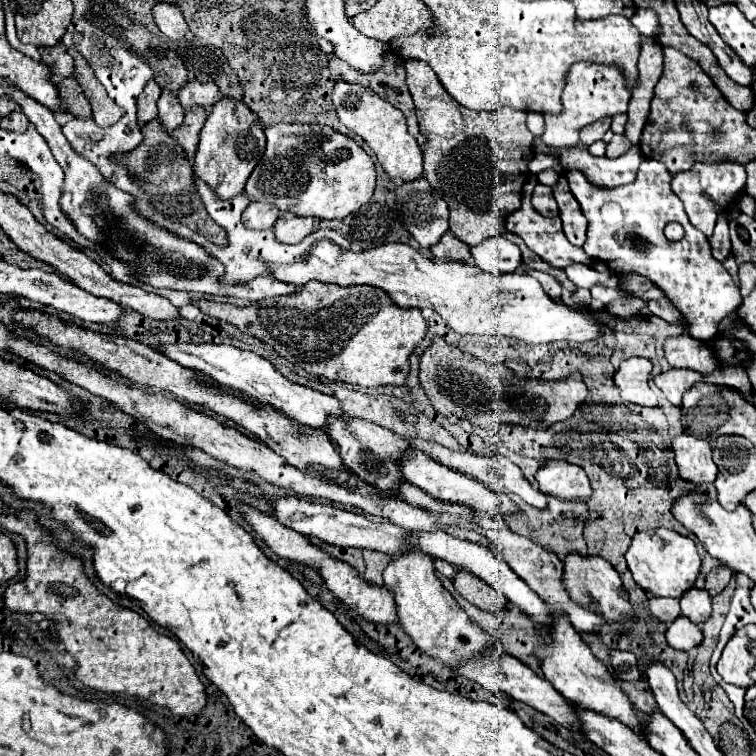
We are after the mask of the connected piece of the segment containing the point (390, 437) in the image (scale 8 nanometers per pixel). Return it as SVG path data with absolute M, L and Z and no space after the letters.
M332 416L328 418L326 432L330 440L338 446L338 452L348 466L350 472L354 472L360 480L364 480L370 486L376 486L382 492L390 492L398 488L398 482L402 480L402 474L398 470L398 456L406 448L406 440L398 434L394 434L388 428L382 428L374 422L366 422L362 418L354 416Z

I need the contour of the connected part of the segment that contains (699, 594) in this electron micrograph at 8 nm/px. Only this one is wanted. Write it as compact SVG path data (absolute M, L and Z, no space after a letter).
M690 588L690 592L686 592L680 598L682 614L690 618L694 624L706 622L710 616L710 600L712 598L704 588Z

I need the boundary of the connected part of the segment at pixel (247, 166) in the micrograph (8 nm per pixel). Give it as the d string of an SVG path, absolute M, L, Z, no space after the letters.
M222 98L218 100L218 104L214 104L200 132L200 144L194 158L194 176L206 182L214 190L216 198L230 200L232 196L244 192L250 172L262 158L264 144L264 128L258 116L250 112L244 102Z

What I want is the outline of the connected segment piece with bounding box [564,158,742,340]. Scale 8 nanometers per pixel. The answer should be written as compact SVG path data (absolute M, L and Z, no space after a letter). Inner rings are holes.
M644 158L636 180L618 188L598 188L578 170L564 170L564 176L580 202L582 214L588 218L588 238L582 246L584 252L590 258L606 262L614 272L634 270L648 276L690 322L690 336L698 340L714 338L718 322L734 314L734 308L742 304L742 296L726 268L712 256L708 238L690 224L682 200L672 192L672 174L666 166L658 160ZM668 222L680 222L684 226L686 234L682 240L666 240L664 226Z

